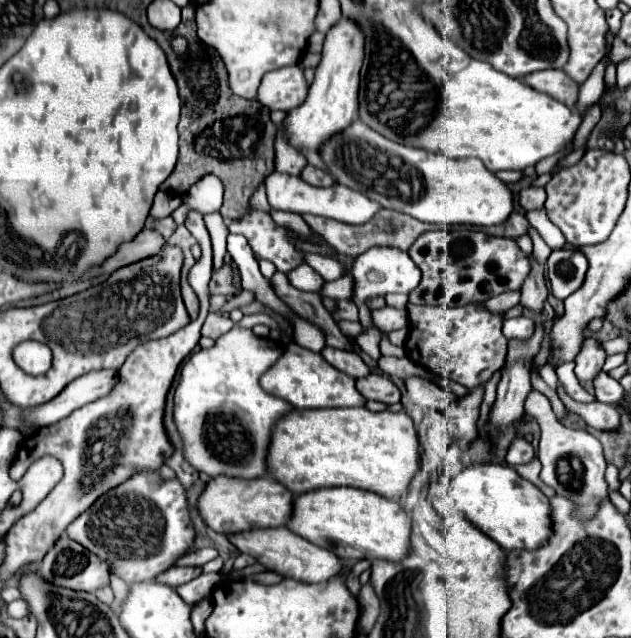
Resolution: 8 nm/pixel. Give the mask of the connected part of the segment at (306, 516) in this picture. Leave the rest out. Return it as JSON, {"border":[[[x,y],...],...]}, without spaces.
{"border":[[[316,489],[294,499],[294,511],[286,525],[306,541],[324,547],[348,561],[384,559],[402,561],[410,553],[410,529],[414,521],[398,501],[378,497],[360,489]]]}

